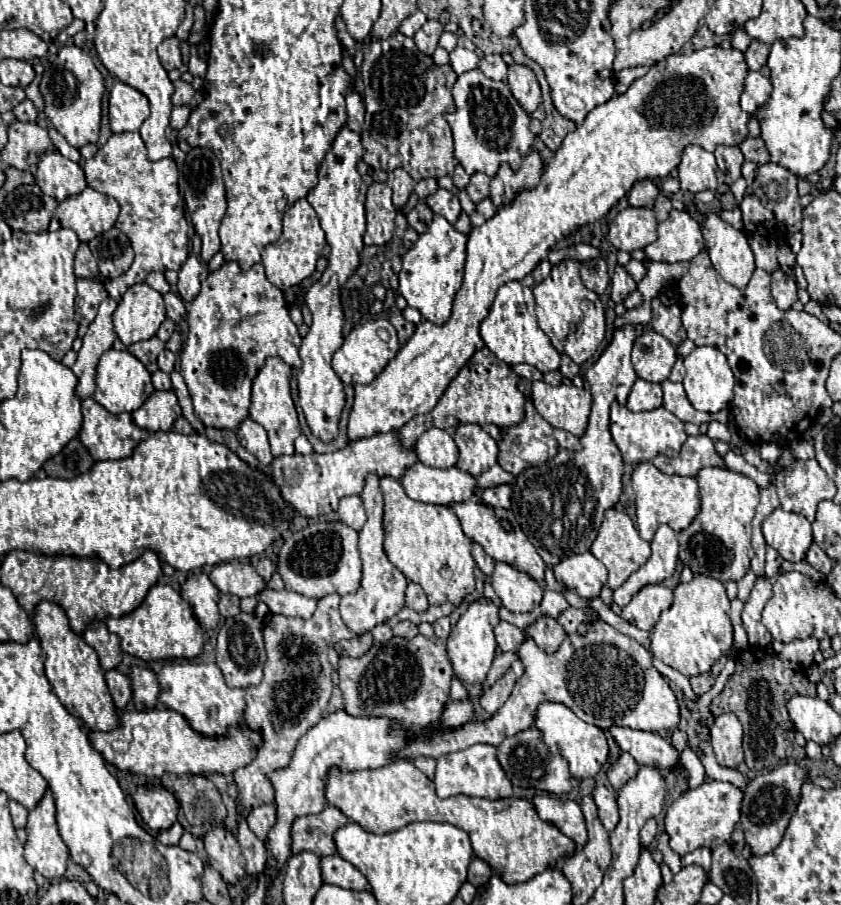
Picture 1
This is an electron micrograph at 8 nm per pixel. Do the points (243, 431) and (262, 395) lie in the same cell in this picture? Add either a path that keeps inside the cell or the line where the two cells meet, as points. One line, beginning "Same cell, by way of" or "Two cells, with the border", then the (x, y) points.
Two cells, with the border (249, 416), (267, 431), (271, 453), (274, 458)

